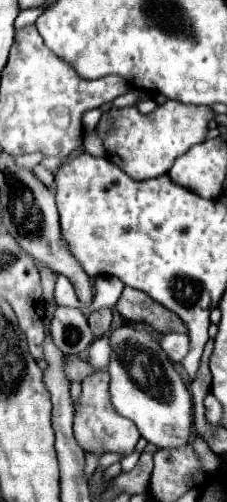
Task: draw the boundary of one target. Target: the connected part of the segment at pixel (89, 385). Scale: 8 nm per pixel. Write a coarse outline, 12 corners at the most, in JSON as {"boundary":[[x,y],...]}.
{"boundary":[[108,373],[82,383],[74,435],[84,451],[132,453],[138,429],[118,415]]}

